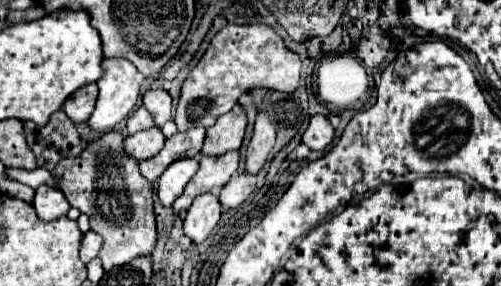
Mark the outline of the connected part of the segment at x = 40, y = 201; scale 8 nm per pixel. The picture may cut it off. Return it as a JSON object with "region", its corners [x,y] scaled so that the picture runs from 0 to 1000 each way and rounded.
{"region":[[[78,650],[74,671],[70,671],[66,720],[74,734],[74,755],[86,776],[126,762],[126,755],[134,755],[134,741],[142,727],[130,678],[122,678],[122,664],[106,657],[106,650]]]}

